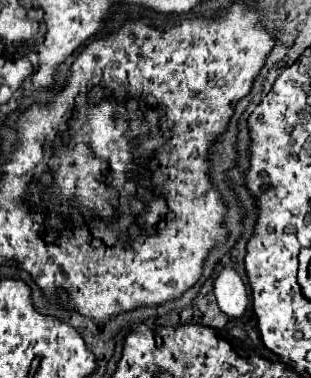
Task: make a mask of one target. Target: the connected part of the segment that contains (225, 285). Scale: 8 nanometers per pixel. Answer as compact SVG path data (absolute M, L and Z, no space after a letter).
M224 268L214 280L214 296L220 310L230 318L242 318L250 302L242 278L232 268Z

